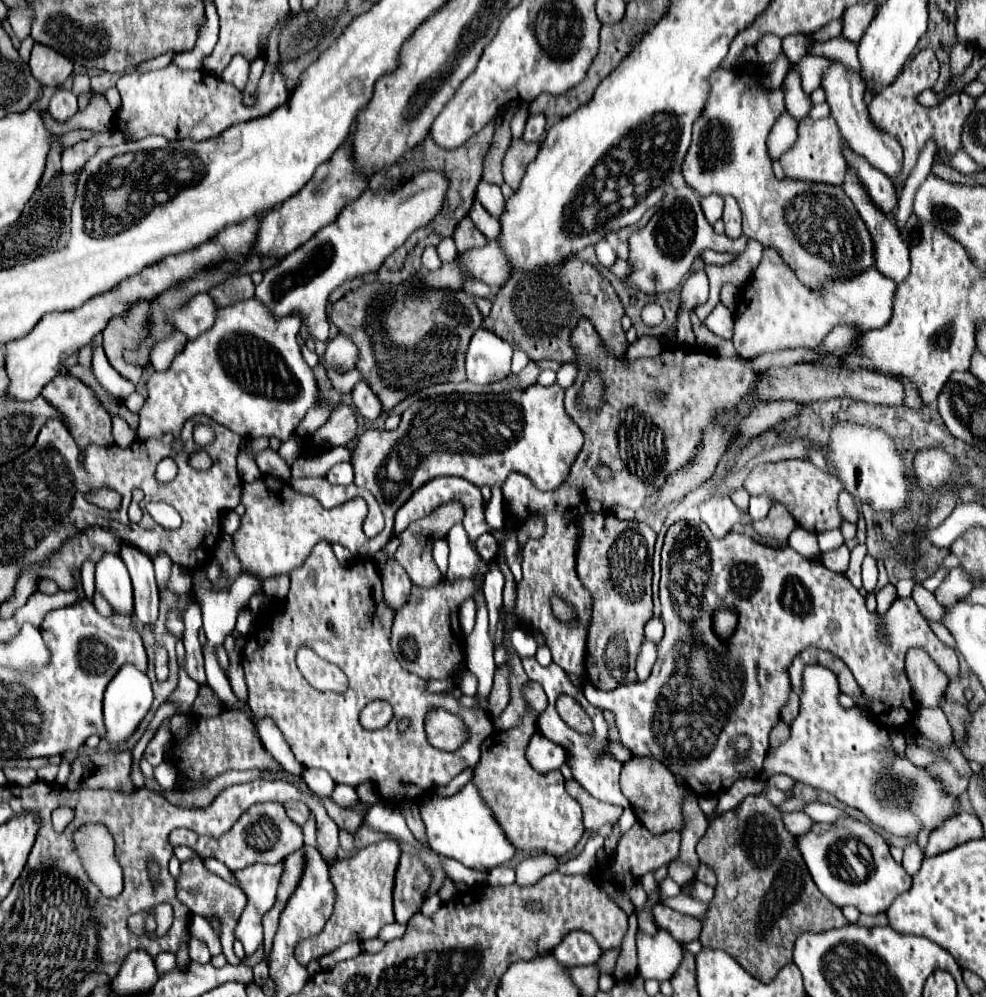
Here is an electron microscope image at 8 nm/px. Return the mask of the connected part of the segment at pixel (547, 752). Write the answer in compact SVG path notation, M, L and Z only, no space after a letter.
M535 733L531 739L529 739L529 745L525 749L525 757L529 761L529 765L545 775L545 773L551 773L555 769L559 769L565 759L567 759L567 753L561 749L561 745L557 743L551 743L549 739L545 739L541 733Z

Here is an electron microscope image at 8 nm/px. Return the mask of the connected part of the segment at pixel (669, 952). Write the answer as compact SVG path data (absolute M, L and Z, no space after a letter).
M663 929L655 935L637 935L637 951L639 951L639 967L637 973L645 979L669 981L681 961L683 961L683 947Z

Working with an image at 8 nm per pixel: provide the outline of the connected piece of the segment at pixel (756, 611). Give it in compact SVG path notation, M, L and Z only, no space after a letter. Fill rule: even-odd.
M677 521L669 527L667 535L665 535L665 543L663 543L663 553L661 553L661 605L663 605L663 623L665 623L665 637L661 639L661 643L657 645L657 651L659 651L659 657L657 657L657 663L649 675L647 681L643 683L631 683L631 685L621 685L619 689L613 689L613 691L599 691L595 689L591 683L585 683L583 685L583 695L587 697L587 701L593 705L593 707L599 707L599 709L609 709L617 715L617 727L619 727L619 733L621 733L621 743L633 751L633 755L649 755L649 757L659 757L659 761L663 761L671 773L679 773L687 787L697 793L697 795L711 795L711 793L721 793L725 789L729 789L737 779L741 777L757 777L763 769L763 759L769 751L769 731L775 727L775 721L779 721L779 709L787 703L787 697L789 697L789 689L791 689L791 681L789 681L789 673L787 673L787 667L791 665L793 657L797 653L801 653L803 649L809 647L815 647L818 649L830 651L831 653L840 657L850 669L851 673L855 675L863 695L867 699L871 699L871 713L873 717L885 725L885 727L895 727L895 729L901 729L903 725L907 725L907 721L911 719L911 715L915 713L917 705L913 703L913 697L911 697L911 685L909 685L909 679L905 675L905 653L909 647L921 647L925 649L931 659L949 675L949 677L957 677L959 675L959 665L957 665L957 653L953 647L945 647L937 635L929 629L929 625L925 623L925 617L921 615L921 611L917 609L915 601L913 599L897 599L891 609L887 611L885 619L883 619L883 629L887 633L887 643L881 643L879 637L877 637L877 631L879 631L879 617L877 613L869 613L867 607L865 607L865 599L861 599L859 591L849 583L849 579L841 573L831 573L825 565L821 565L821 561L809 561L805 557L801 557L797 551L793 551L791 547L767 547L755 539L751 539L749 535L745 533L729 533L725 539L715 539L709 531L709 527L703 523L703 521ZM719 607L733 607L737 609L739 613L739 623L737 623L737 629L735 633L723 641L715 635L713 631L713 613L719 609ZM737 735L747 735L751 739L751 755L747 759L743 759L741 763L735 763L733 761L733 749L731 749L731 741L737 737Z

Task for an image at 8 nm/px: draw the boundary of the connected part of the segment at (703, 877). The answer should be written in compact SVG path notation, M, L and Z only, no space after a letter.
M701 865L701 867L699 867L699 871L697 871L695 879L697 879L697 881L701 881L701 883L705 883L705 885L711 885L711 887L715 887L715 883L717 883L715 873L713 873L709 867L705 867L705 865Z

